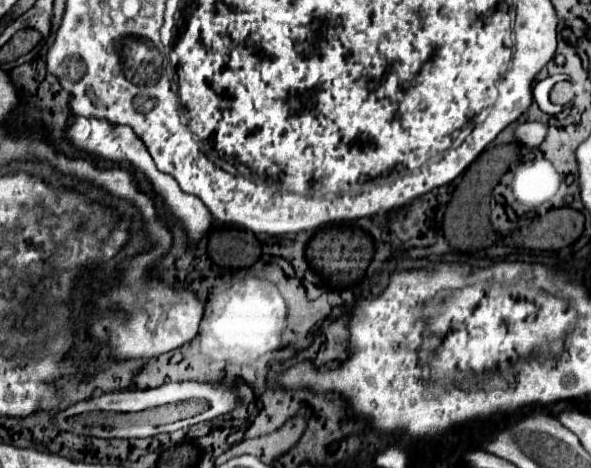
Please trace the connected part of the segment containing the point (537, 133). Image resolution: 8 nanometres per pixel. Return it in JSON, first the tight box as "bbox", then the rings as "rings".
{"bbox":[515,121,547,149],"rings":[[[525,121],[525,123],[517,125],[517,129],[515,129],[515,141],[529,149],[539,147],[543,143],[545,135],[547,135],[547,127],[539,121]]]}

